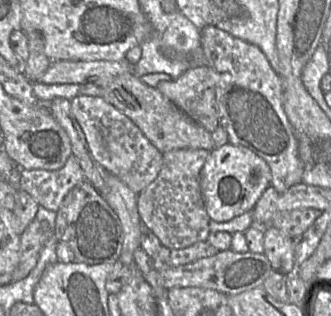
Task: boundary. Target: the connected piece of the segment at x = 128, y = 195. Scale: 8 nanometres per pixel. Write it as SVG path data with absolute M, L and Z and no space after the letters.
M108 174L108 180L100 193L101 197L118 216L123 231L123 247L119 261L132 265L134 252L141 245L141 218L137 208L138 194L133 192L118 177Z

